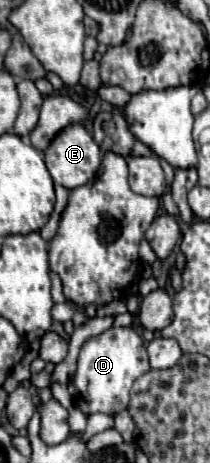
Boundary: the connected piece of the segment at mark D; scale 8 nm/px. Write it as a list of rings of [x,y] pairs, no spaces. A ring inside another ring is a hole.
[[[112,326],[106,332],[90,338],[78,356],[78,368],[74,376],[68,380],[68,390],[76,408],[80,408],[86,416],[90,414],[118,414],[126,410],[130,388],[136,378],[150,370],[148,354],[144,340],[132,328]]]

